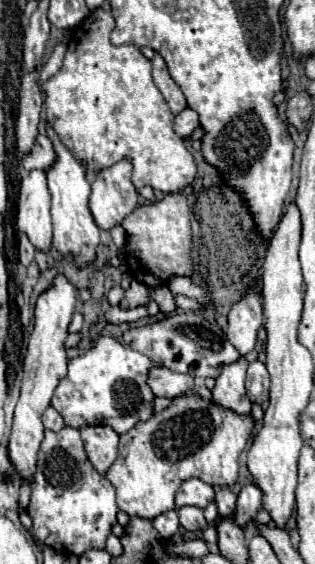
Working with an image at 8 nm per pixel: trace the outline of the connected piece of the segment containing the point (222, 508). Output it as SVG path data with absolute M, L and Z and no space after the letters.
M217 488L215 504L217 504L217 512L221 518L227 518L233 514L235 500L237 500L237 496L231 492L231 488Z

